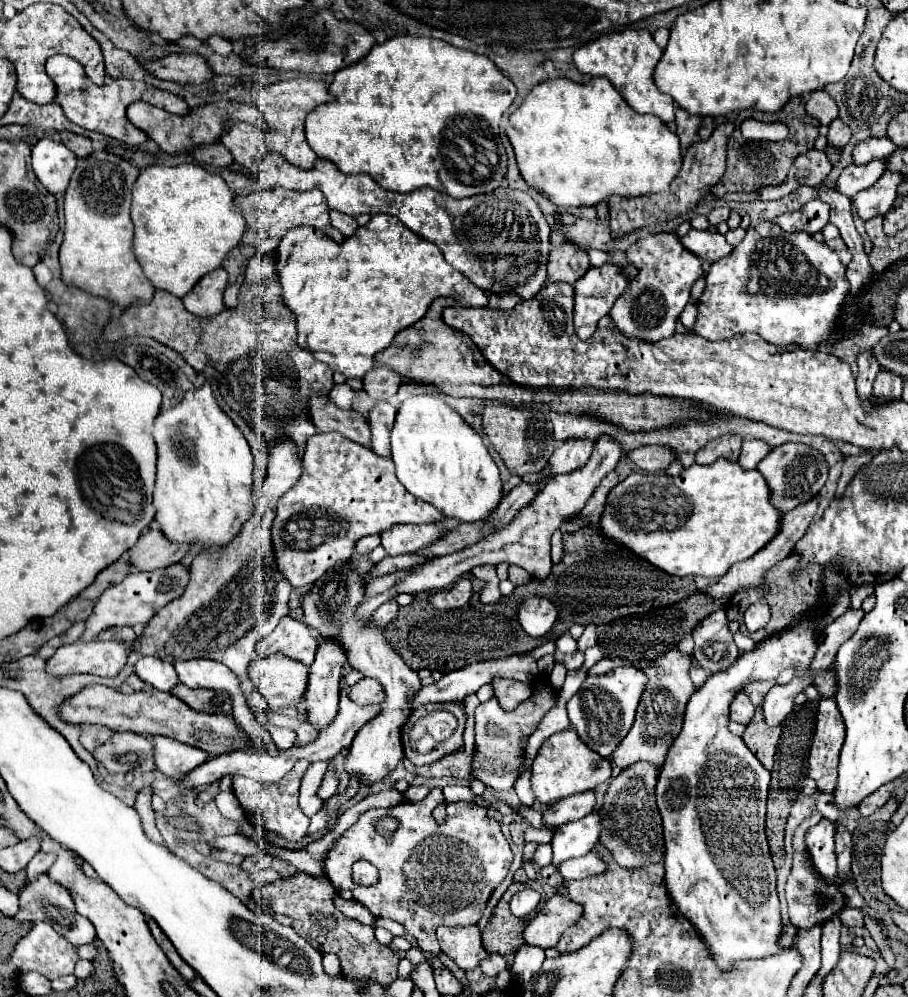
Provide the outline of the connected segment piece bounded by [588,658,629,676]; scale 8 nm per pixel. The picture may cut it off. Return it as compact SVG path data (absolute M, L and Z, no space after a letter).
M603 658L595 666L591 668L588 672L588 676L595 674L605 674L611 671L613 668L617 666L623 666L627 664L628 660L623 660L621 658Z

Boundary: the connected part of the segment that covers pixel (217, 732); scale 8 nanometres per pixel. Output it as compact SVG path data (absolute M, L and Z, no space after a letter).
M85 686L77 694L69 696L63 700L57 708L57 714L63 722L67 724L101 724L107 726L115 732L137 732L137 734L159 734L159 736L169 736L175 738L183 744L201 748L209 752L211 756L219 756L225 752L233 750L245 750L247 746L255 746L255 742L241 736L235 720L231 716L223 714L201 714L195 710L189 710L179 698L173 698L169 692L159 692L155 688L133 692L133 694L123 694L119 690L107 688L107 686Z

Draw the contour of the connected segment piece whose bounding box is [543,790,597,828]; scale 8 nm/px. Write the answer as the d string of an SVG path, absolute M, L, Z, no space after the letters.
M587 790L587 792L581 792L581 794L561 798L557 804L553 804L551 808L547 808L543 812L543 822L545 822L545 826L555 828L555 826L561 826L565 822L583 818L585 814L593 812L595 800L597 800L595 790Z

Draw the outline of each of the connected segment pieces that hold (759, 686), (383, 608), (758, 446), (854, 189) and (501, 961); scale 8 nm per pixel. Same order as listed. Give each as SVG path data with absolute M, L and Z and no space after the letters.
M755 680L755 682L749 682L749 684L745 684L745 694L751 698L751 702L755 704L755 706L761 706L763 704L763 698L765 698L765 694L769 692L769 688L775 684L775 680L765 680L765 682L761 682L761 680Z
M389 600L389 602L381 604L381 606L375 610L375 614L373 614L373 616L375 616L377 624L379 624L381 628L385 628L385 624L387 624L387 622L391 622L391 620L395 618L397 610L399 610L399 606L395 604L395 600Z
M743 440L743 446L741 446L741 456L739 456L739 466L741 468L745 468L745 470L753 470L755 466L757 466L757 462L761 460L761 458L765 458L769 454L769 446L765 444L765 442L761 442L761 440Z
M871 160L869 164L863 166L847 166L841 176L835 182L835 190L845 194L847 198L853 198L853 194L869 188L871 184L875 184L875 180L885 172L885 160Z
M489 954L483 962L481 962L481 972L485 976L497 976L499 972L507 970L507 960L501 954Z

